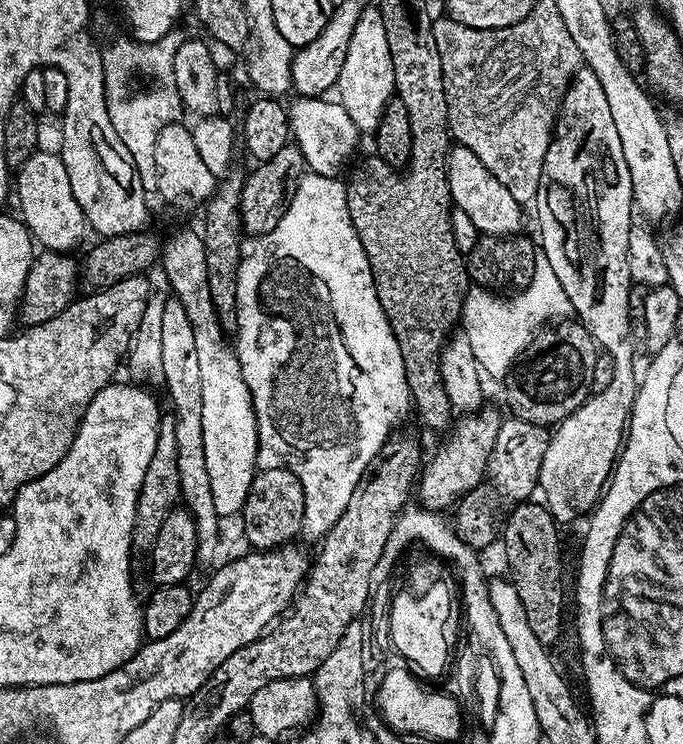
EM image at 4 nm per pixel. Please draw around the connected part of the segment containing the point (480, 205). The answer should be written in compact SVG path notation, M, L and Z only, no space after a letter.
M456 146L449 151L448 185L453 205L466 212L480 234L510 236L521 231L521 204L510 194L510 190L506 190L506 186L502 186L502 182L498 182L498 178L494 178L494 174L490 174L490 170L486 170L486 166L482 166L478 156L470 149Z

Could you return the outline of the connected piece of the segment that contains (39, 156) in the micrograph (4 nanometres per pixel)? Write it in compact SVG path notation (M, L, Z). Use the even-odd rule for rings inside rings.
M38 150L21 166L14 176L14 200L20 203L19 219L28 227L28 235L40 243L41 249L71 253L86 231L82 208L71 193L66 166L55 151Z

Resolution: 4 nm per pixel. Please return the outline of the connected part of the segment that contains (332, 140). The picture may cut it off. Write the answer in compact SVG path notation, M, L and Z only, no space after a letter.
M301 96L287 105L291 139L302 150L307 169L322 177L338 178L344 162L353 154L362 134L354 126L354 118L332 98Z

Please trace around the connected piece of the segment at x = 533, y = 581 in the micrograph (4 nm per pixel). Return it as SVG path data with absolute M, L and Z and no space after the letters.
M520 502L507 516L502 524L502 544L504 540L504 556L508 559L508 568L512 585L518 590L518 598L522 598L522 607L526 610L526 619L530 621L530 631L546 646L553 646L560 640L564 630L564 580L560 575L564 572L564 560L560 557L560 532L556 520L543 503Z

